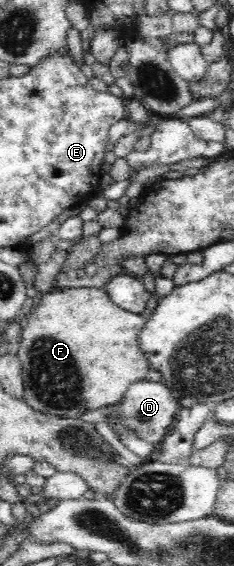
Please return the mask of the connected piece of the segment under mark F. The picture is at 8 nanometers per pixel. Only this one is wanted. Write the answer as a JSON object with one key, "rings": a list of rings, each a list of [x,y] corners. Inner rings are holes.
{"rings":[[[75,287],[55,289],[36,301],[23,322],[17,356],[22,363],[23,400],[30,408],[62,418],[79,418],[82,411],[112,407],[123,399],[130,385],[146,378],[150,365],[137,348],[144,314],[134,314],[116,306],[104,289]]]}

